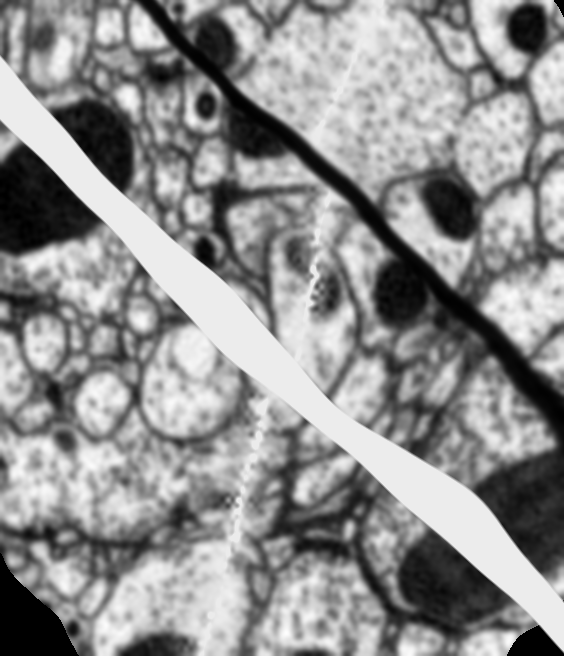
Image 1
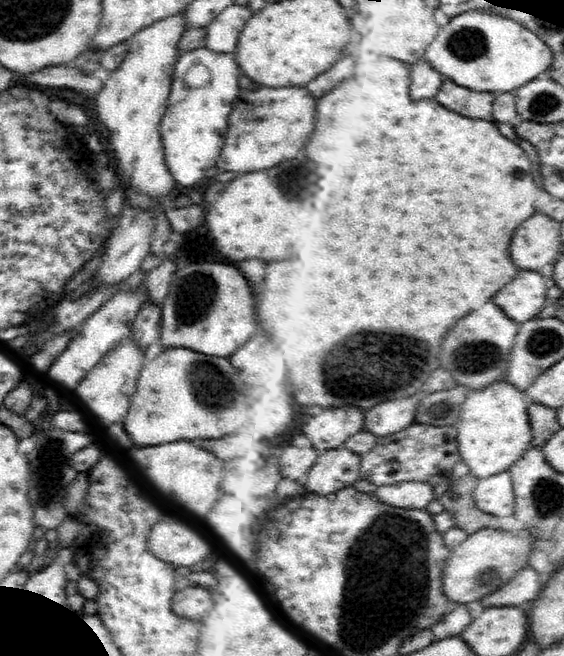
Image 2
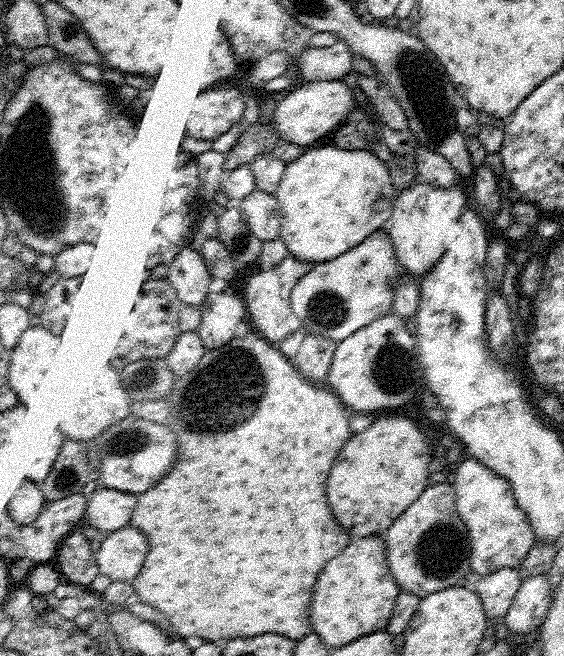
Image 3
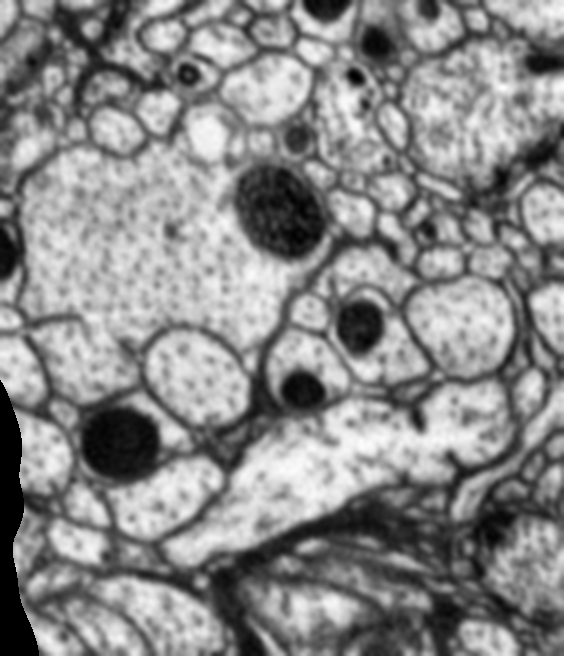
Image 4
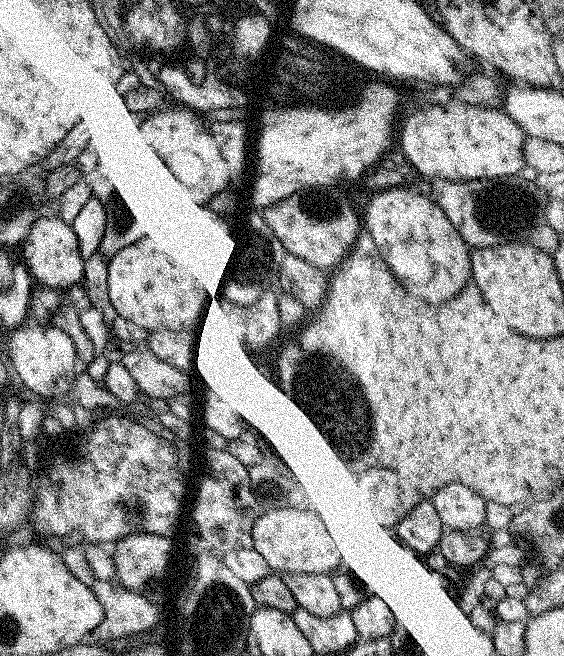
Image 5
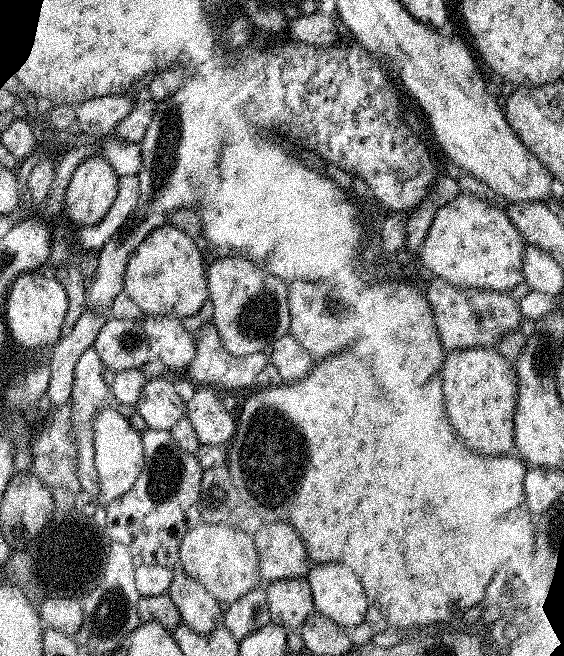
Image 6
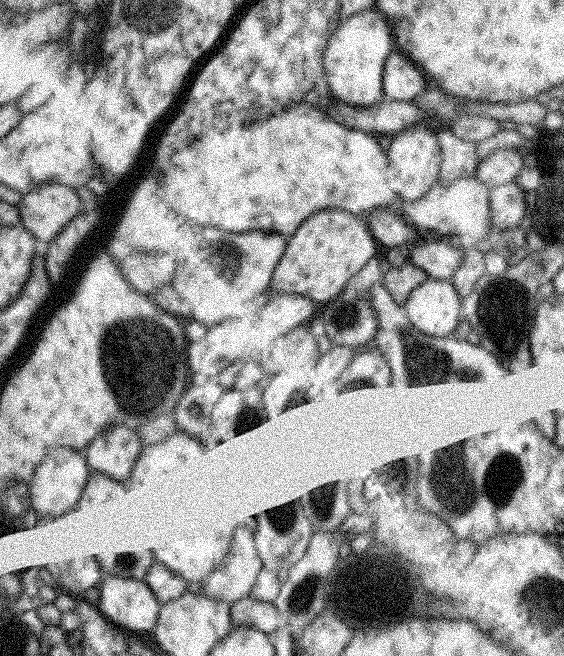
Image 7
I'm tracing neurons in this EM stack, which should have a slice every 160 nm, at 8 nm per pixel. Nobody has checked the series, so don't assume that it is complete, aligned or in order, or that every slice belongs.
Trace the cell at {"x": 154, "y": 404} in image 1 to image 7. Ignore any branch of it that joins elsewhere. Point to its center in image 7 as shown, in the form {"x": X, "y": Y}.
{"x": 330, "y": 249}

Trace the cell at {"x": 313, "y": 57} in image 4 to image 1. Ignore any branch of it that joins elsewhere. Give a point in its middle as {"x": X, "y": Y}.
{"x": 110, "y": 26}

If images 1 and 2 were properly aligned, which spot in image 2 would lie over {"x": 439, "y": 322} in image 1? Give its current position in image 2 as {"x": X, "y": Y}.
{"x": 167, "y": 267}

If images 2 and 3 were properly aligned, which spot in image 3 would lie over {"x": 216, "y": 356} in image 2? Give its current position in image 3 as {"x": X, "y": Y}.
{"x": 344, "y": 339}

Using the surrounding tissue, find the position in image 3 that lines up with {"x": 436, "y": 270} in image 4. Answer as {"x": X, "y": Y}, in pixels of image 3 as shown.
{"x": 277, "y": 230}

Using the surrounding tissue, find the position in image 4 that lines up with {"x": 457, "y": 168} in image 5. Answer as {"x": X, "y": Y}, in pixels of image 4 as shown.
{"x": 181, "y": 474}

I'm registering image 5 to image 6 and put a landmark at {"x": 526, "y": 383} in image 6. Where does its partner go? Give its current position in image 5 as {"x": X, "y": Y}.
{"x": 554, "y": 248}

